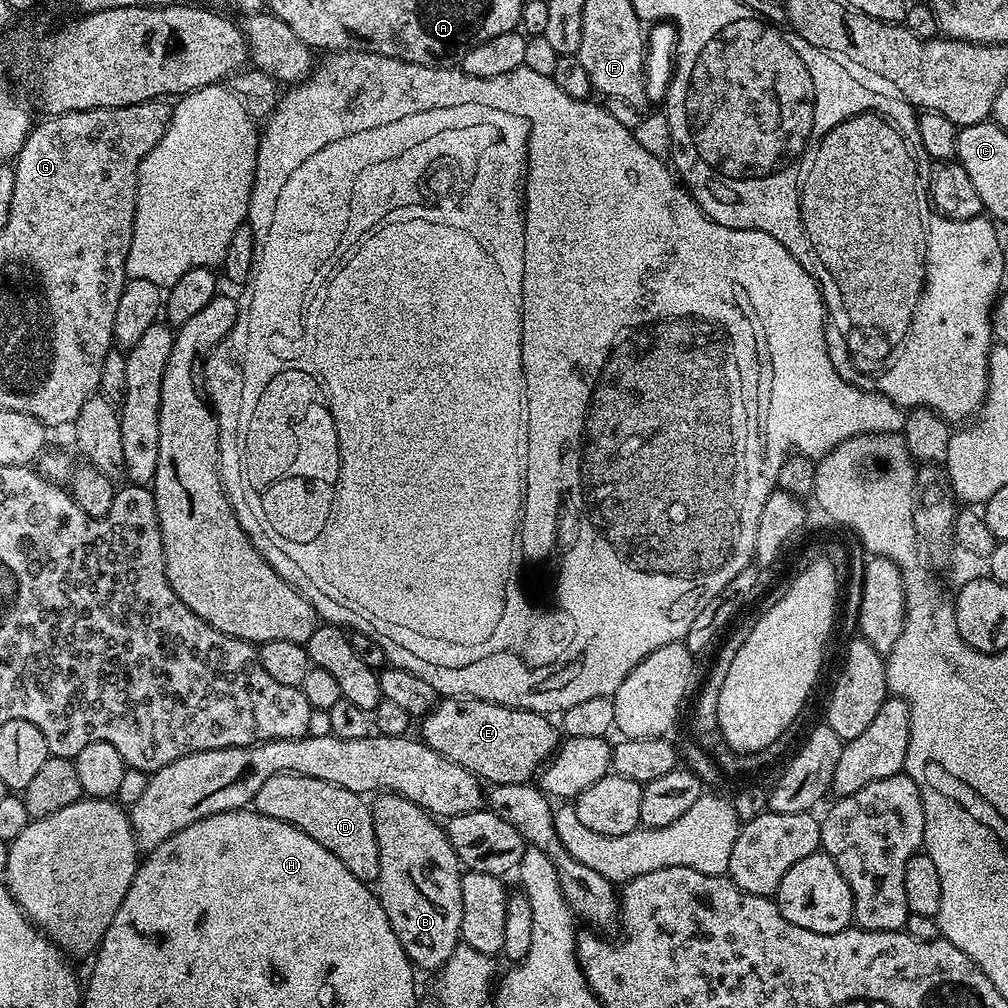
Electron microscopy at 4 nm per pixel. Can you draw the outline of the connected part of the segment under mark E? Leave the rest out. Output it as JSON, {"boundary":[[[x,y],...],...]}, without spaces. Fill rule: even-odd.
{"boundary":[[[444,698],[419,721],[418,736],[426,746],[430,746],[430,750],[438,750],[438,754],[442,754],[450,762],[458,762],[458,766],[470,770],[475,776],[480,777],[481,781],[487,782],[489,785],[527,784],[552,759],[556,749],[562,743],[562,736],[557,725],[553,721],[552,725],[548,720],[551,719],[542,712],[507,708],[485,700]]]}

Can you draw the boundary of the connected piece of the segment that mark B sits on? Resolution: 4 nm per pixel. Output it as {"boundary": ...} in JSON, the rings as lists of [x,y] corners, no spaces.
{"boundary":[[[381,792],[373,800],[376,801],[371,801],[370,811],[380,851],[380,869],[374,881],[374,891],[380,897],[382,910],[386,910],[386,918],[413,965],[417,969],[439,971],[460,944],[463,876],[460,859],[445,829],[427,809],[393,792]]]}

